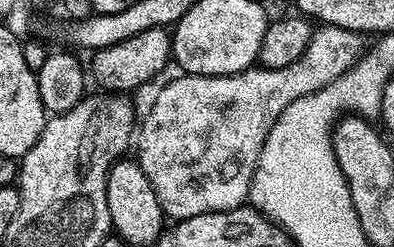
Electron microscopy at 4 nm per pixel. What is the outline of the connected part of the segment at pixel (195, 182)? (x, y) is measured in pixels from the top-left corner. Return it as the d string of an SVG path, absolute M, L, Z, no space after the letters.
M328 23L316 26L311 32L311 40L305 49L305 53L301 53L301 57L297 57L297 61L293 61L293 65L285 65L285 69L269 69L268 67L260 67L252 65L245 71L238 71L235 75L188 75L180 74L180 79L175 79L172 83L167 83L155 95L155 100L151 103L151 108L147 111L147 116L142 116L141 122L137 127L137 138L133 143L133 155L137 160L139 168L145 173L145 177L149 177L149 181L153 185L153 189L157 193L157 201L161 205L164 216L168 220L178 221L188 219L189 217L197 217L205 213L217 213L218 211L232 211L238 207L244 206L248 202L251 193L251 182L253 181L253 173L255 167L259 163L259 154L265 145L265 141L269 137L269 133L273 129L273 125L281 117L281 113L293 101L297 101L301 97L305 97L309 93L313 93L317 89L321 89L325 85L329 85L333 81L337 81L337 77L341 77L346 71L359 59L361 52L364 50L365 43L362 43L360 32L350 31L349 29L341 29L337 25L329 25Z

